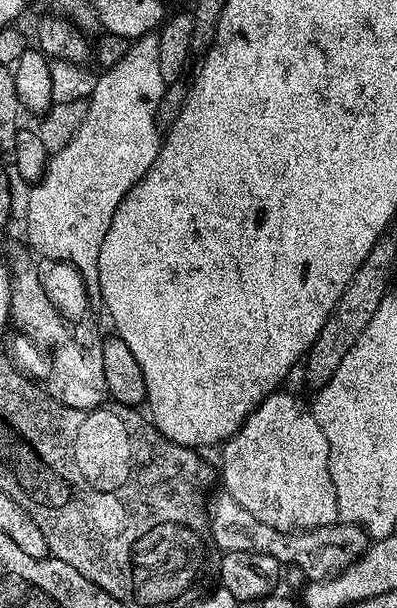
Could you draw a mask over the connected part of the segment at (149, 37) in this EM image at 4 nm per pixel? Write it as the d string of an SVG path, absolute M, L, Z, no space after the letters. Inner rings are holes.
M147 33L130 43L119 62L104 69L94 79L95 87L86 99L87 111L69 144L48 157L43 174L27 194L27 242L44 259L67 262L79 270L87 286L88 295L99 293L99 253L101 240L109 232L113 212L124 196L143 179L145 172L157 160L161 145L161 130L155 123L159 105L163 102L165 83L161 76L158 33Z

